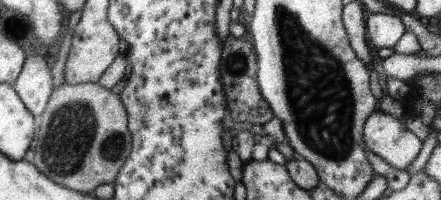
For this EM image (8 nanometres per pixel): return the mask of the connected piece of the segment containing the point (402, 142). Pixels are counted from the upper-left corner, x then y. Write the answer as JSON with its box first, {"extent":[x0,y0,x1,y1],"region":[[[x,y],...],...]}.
{"extent":[363,110,423,171],"region":[[[382,110],[372,112],[366,119],[363,139],[366,148],[400,171],[410,167],[423,146],[423,141],[404,123]]]}

